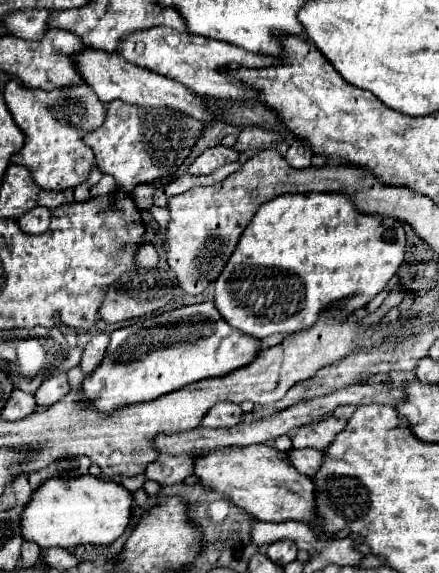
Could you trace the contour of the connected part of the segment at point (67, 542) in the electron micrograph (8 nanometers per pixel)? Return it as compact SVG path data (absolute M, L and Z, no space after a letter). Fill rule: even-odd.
M92 475L62 481L52 479L32 493L32 501L24 509L24 539L34 541L42 549L78 545L112 545L128 527L132 517L134 495L120 483L102 481Z

